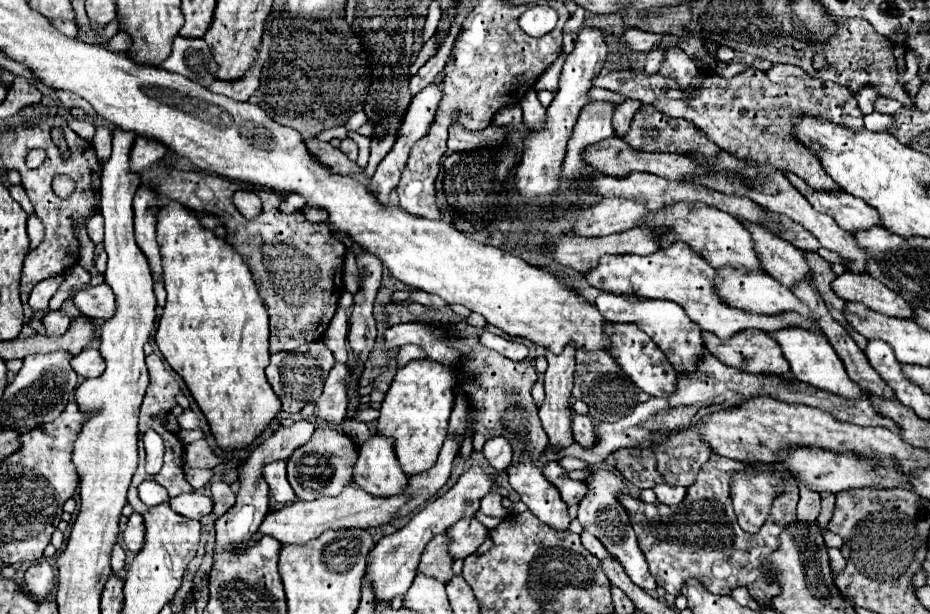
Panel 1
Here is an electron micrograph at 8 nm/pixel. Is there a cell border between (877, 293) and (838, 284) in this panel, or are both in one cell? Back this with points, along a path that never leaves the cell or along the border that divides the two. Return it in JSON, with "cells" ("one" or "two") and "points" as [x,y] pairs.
{"cells":"one","points":[[858,287]]}

